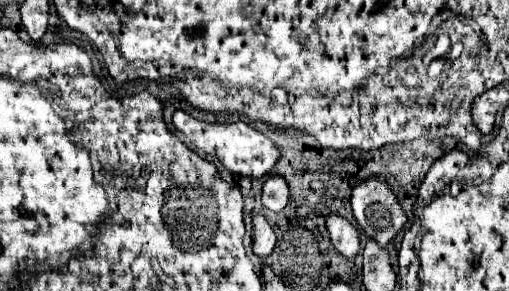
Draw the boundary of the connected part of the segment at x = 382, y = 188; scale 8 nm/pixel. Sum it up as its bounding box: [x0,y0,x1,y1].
[351,178,407,248]

